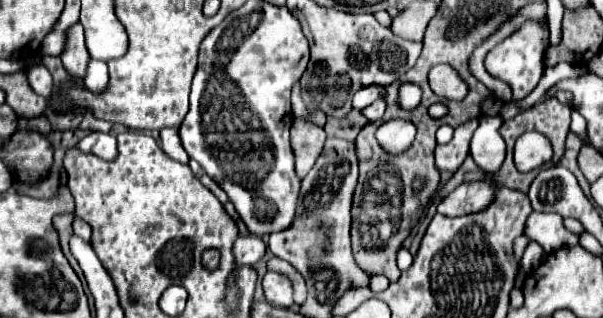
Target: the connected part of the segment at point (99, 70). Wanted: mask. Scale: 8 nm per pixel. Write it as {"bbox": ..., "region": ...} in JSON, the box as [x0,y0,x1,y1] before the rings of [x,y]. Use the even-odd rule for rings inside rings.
{"bbox":[83,60,109,94],"region":[[[91,60],[85,80],[83,80],[83,86],[89,88],[89,92],[93,92],[93,94],[101,94],[101,92],[105,92],[107,84],[109,84],[107,64],[101,60]]]}

